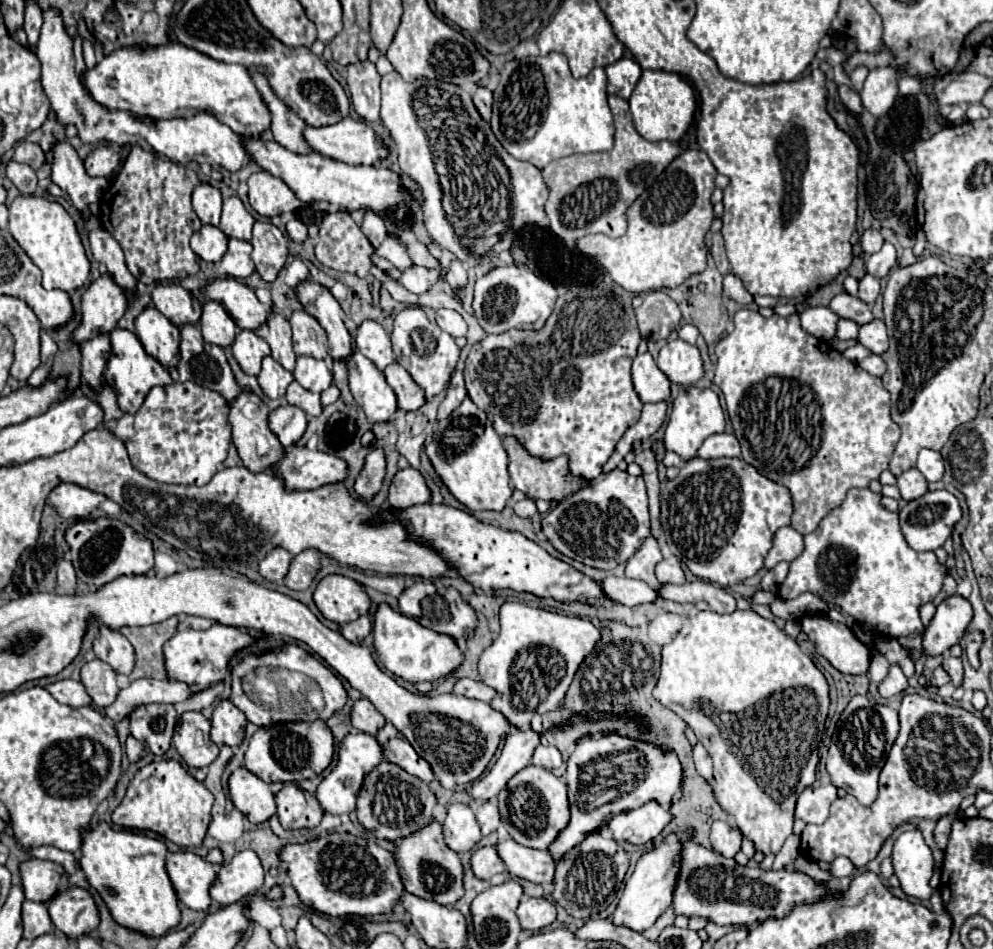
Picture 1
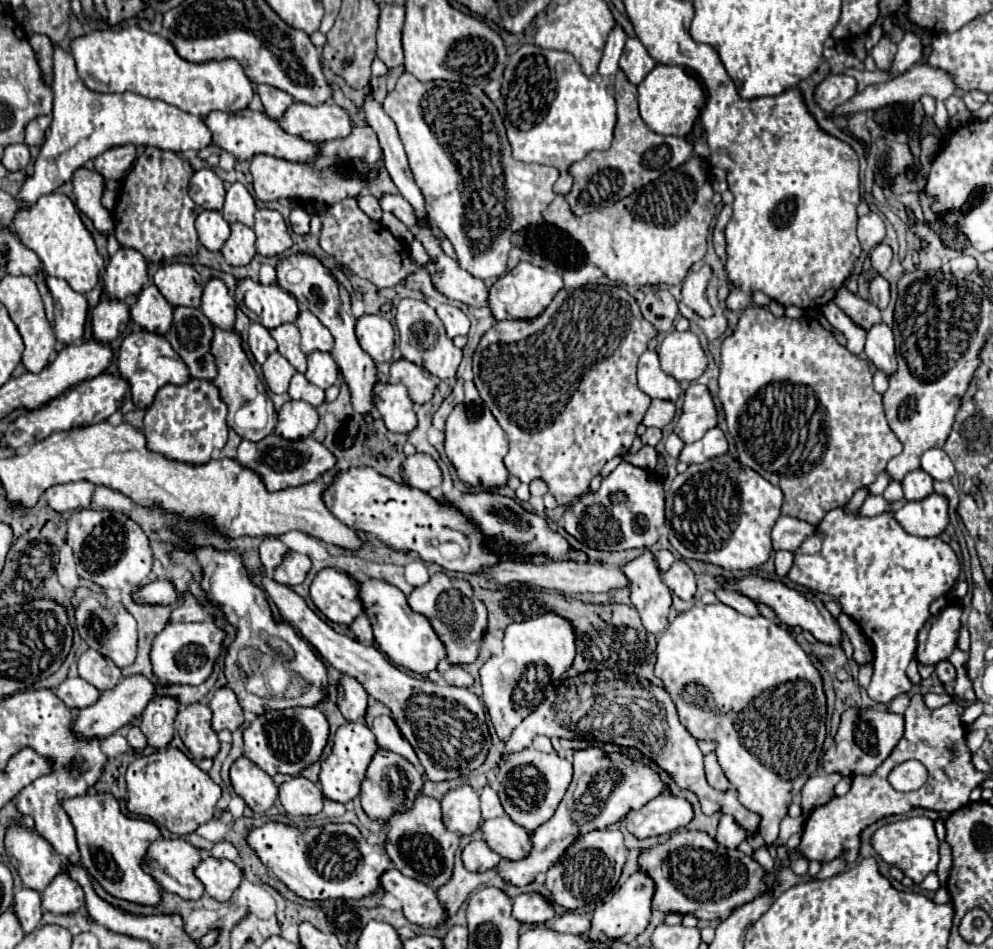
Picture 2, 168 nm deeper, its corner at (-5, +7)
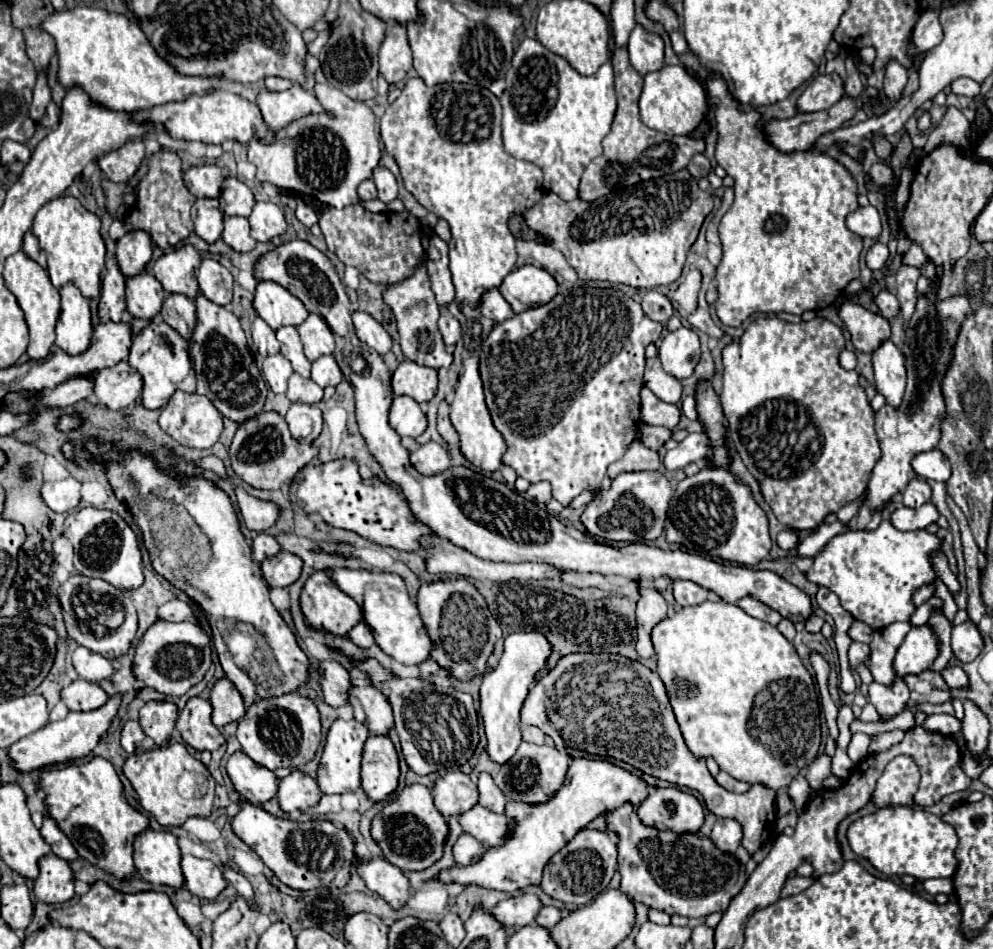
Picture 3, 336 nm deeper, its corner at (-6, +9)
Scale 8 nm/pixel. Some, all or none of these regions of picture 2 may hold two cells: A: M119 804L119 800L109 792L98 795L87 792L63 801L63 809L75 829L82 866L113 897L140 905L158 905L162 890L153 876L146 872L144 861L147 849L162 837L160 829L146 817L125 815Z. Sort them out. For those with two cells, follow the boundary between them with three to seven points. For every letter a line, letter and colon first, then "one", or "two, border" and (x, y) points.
A: one

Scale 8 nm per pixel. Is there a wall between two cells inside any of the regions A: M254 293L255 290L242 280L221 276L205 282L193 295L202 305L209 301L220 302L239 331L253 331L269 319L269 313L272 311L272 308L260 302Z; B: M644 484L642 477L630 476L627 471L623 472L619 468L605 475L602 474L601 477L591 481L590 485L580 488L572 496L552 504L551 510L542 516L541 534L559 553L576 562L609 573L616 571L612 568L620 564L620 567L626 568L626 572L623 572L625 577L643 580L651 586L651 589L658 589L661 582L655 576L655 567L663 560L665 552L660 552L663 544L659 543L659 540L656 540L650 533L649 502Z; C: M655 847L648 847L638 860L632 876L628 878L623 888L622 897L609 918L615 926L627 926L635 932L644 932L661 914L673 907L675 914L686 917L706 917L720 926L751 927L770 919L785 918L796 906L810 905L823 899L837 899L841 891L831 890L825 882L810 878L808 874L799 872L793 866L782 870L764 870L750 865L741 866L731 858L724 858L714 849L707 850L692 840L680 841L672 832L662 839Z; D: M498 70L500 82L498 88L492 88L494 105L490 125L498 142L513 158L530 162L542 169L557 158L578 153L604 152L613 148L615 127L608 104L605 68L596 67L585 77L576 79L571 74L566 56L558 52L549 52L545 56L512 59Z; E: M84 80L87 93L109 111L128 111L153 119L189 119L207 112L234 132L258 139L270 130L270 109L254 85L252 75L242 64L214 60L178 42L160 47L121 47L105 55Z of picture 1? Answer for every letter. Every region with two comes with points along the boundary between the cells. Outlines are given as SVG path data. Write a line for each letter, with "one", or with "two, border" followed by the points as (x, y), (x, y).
A: one
B: two, border (651, 535), (641, 542), (624, 562), (623, 566)
C: two, border (683, 842), (677, 881), (673, 890), (673, 906)
D: one
E: one

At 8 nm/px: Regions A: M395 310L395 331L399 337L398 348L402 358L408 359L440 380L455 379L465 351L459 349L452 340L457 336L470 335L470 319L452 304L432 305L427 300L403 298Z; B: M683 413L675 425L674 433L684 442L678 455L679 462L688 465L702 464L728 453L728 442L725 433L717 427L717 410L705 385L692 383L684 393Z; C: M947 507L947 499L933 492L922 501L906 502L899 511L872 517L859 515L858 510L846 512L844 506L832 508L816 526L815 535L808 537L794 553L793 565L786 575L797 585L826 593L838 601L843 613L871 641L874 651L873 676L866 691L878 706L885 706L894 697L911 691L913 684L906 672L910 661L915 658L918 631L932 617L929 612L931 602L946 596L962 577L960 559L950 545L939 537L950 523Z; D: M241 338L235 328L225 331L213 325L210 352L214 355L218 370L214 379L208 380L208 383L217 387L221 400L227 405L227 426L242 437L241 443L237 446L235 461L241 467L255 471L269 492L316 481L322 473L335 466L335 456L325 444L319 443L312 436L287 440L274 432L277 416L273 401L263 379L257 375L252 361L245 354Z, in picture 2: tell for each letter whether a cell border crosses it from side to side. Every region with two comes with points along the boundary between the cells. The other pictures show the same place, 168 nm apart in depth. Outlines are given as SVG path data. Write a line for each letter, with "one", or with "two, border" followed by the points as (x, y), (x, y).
A: two, border (435, 305), (436, 315), (442, 322), (445, 334), (451, 340)
B: two, border (715, 426), (709, 428), (693, 442), (684, 444)
C: two, border (892, 513), (895, 520), (910, 534), (938, 536)
D: two, border (273, 432), (271, 431), (257, 441), (247, 438), (242, 439)

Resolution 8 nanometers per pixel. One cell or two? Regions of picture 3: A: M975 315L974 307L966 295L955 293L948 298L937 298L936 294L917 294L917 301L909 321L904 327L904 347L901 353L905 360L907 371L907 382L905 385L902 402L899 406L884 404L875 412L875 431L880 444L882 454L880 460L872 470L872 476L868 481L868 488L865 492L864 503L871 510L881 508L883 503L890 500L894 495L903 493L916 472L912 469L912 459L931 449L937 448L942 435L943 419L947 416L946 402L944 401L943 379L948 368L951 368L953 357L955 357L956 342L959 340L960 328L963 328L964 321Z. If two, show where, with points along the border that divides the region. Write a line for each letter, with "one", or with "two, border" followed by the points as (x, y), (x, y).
A: one

